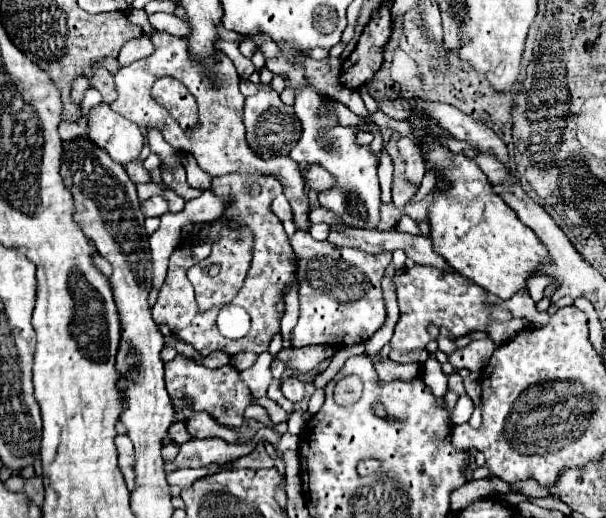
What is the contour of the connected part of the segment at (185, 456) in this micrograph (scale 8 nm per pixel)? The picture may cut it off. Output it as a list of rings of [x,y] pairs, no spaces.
[[[218,437],[214,439],[190,439],[180,445],[180,453],[172,462],[165,462],[166,474],[170,474],[180,467],[204,467],[210,463],[228,463],[252,451],[250,445],[230,445]]]

